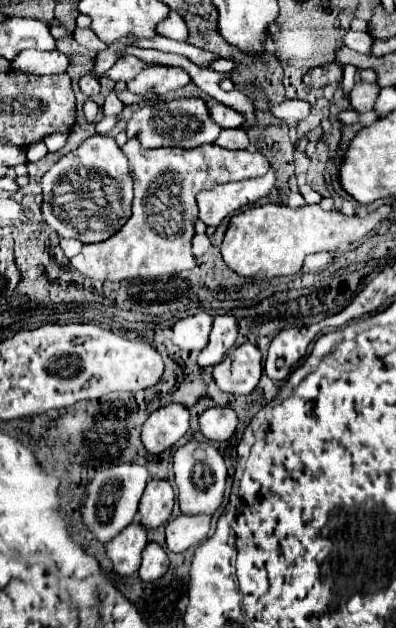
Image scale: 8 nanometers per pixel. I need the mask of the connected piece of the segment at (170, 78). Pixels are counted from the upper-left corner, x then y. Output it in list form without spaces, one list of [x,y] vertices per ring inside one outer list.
[[[145,66],[137,78],[127,82],[127,90],[137,96],[143,96],[151,102],[149,96],[165,98],[167,92],[179,90],[191,82],[191,76],[183,68],[173,66]]]

